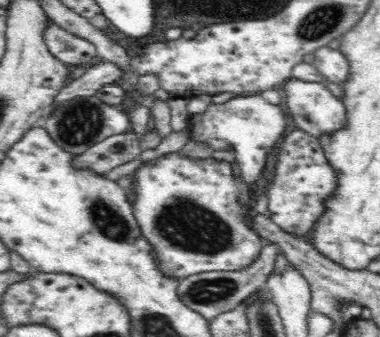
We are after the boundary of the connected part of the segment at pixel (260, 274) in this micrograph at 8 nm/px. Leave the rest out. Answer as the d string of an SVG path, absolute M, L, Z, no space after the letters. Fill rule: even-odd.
M266 242L259 258L248 267L235 272L201 272L201 274L187 276L185 280L178 281L177 293L180 296L181 303L195 309L208 321L221 313L236 309L239 303L245 301L260 288L264 288L264 284L272 275L274 258L279 251L281 251L281 248L277 243Z

